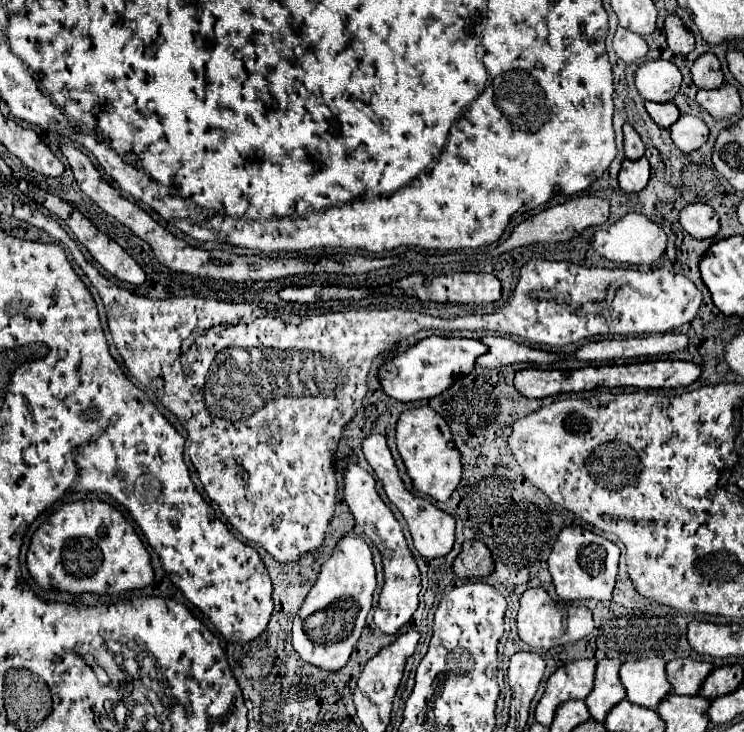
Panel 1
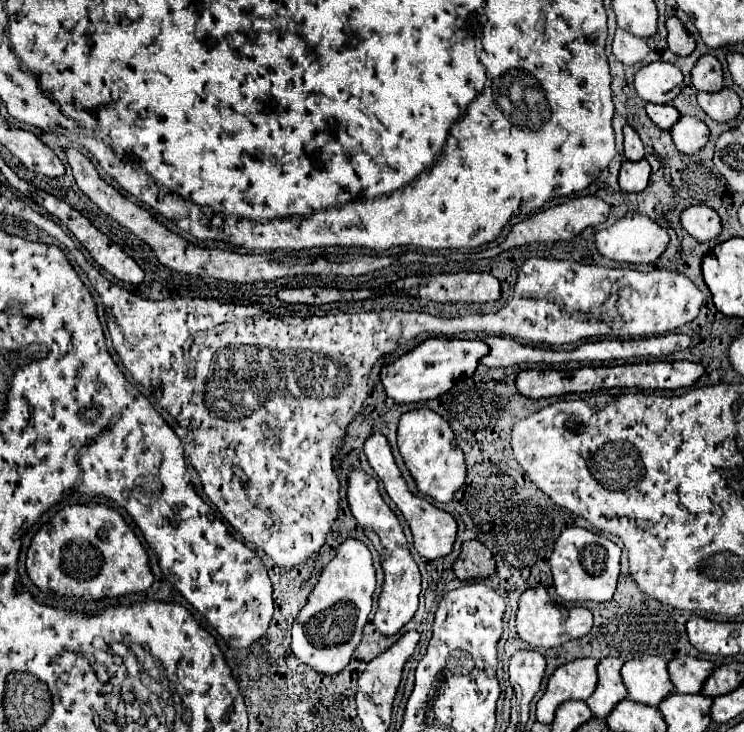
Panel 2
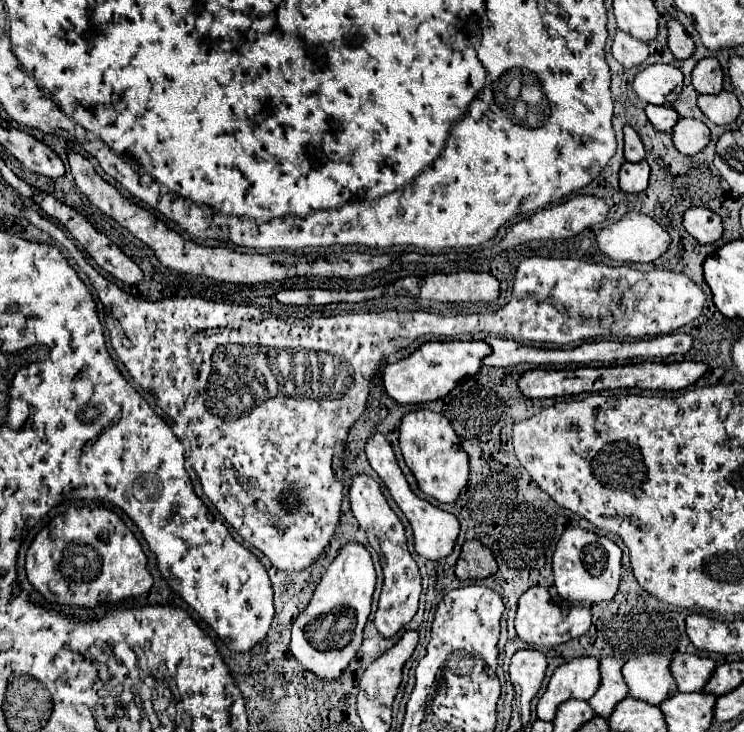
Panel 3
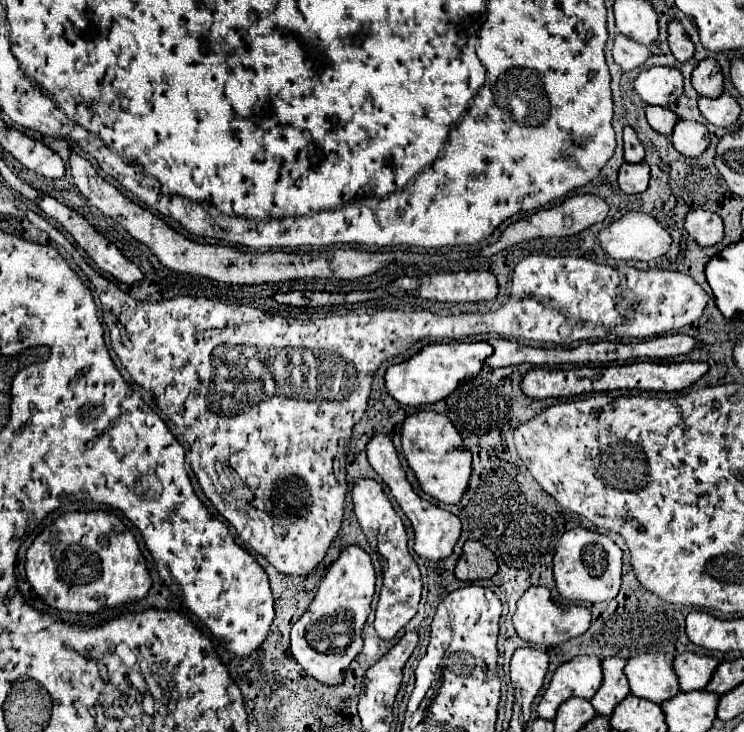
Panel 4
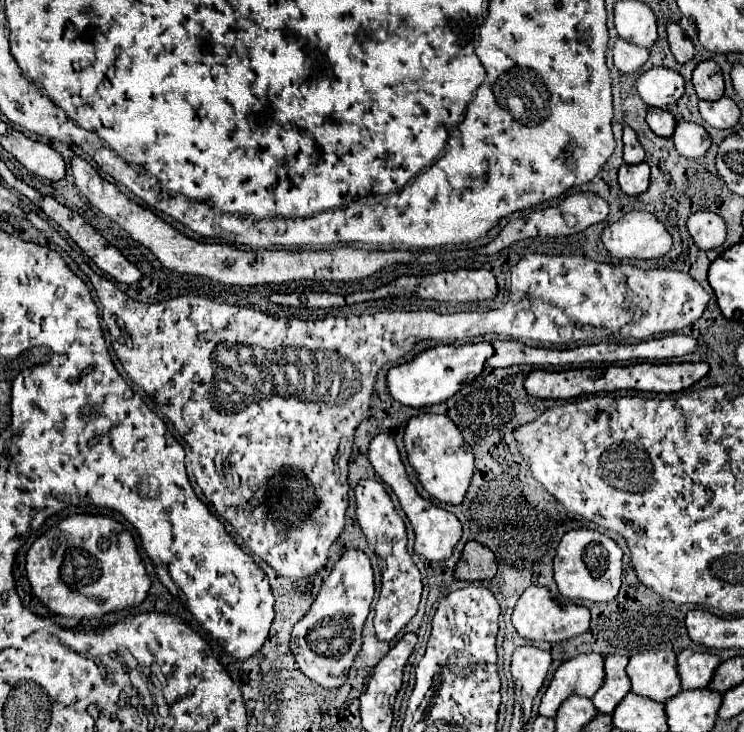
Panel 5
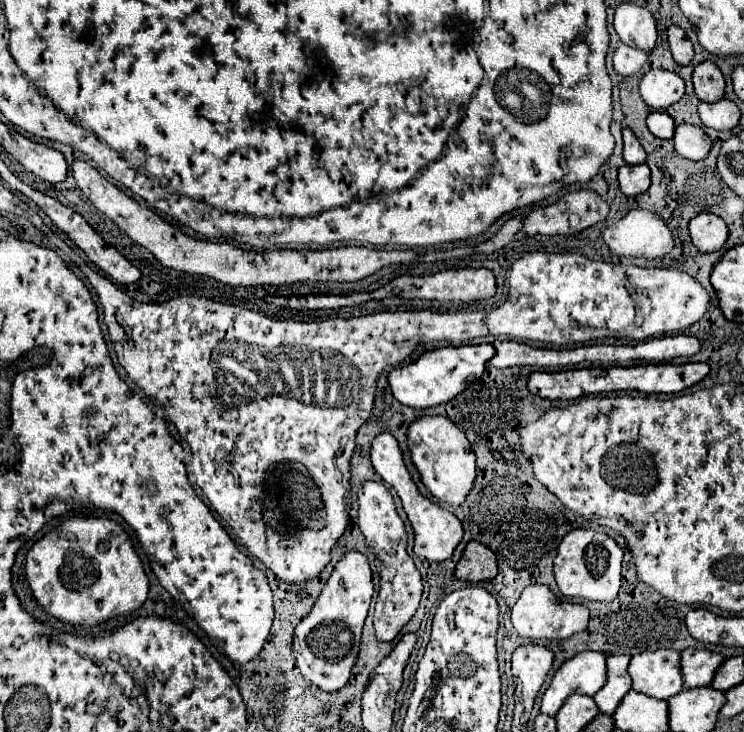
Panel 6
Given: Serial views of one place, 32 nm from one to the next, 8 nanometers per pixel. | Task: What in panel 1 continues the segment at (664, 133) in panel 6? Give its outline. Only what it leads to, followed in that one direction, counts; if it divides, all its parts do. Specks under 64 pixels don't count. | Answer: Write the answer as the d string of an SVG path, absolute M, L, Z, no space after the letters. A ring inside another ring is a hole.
M644 102L644 106L652 120L662 128L670 128L680 118L680 110L674 102Z

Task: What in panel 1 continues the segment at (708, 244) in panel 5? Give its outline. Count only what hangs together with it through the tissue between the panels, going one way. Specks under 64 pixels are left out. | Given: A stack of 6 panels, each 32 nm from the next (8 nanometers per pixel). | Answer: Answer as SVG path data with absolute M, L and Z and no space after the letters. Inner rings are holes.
M690 204L680 210L680 224L682 228L698 238L714 238L718 234L718 214L708 204Z

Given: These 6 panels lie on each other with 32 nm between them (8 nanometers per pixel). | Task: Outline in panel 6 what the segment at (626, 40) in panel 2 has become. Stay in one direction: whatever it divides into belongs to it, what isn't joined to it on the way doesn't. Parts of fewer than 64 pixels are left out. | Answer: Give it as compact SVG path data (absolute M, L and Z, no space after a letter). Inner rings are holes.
M620 42L618 48L614 50L614 68L620 76L632 76L632 74L640 72L646 58L648 58L646 50L640 50L640 48Z

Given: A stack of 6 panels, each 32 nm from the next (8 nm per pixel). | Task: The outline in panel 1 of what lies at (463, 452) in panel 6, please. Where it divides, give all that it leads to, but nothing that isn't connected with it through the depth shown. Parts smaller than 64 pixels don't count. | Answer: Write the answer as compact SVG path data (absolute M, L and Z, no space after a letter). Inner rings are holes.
M430 406L410 408L398 418L396 444L398 444L398 452L404 460L406 472L412 480L412 486L420 494L428 494L434 500L446 502L462 478L460 456L454 446L454 438L452 438L452 432L450 432L446 420L440 414L436 414L434 410L430 410Z

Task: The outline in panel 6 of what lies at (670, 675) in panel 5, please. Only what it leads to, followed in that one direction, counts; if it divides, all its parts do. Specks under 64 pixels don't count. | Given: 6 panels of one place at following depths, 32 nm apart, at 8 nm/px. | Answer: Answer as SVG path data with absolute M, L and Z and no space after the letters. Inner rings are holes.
M656 650L632 656L628 664L632 690L656 700L668 700L682 690L678 652Z

